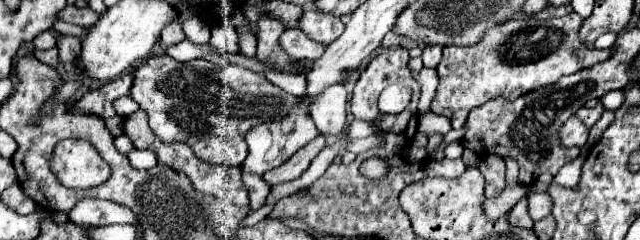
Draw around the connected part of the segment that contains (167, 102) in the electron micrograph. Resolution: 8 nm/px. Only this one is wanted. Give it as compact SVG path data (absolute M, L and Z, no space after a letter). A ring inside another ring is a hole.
M149 57L139 67L135 67L131 75L133 75L131 97L149 115L149 127L153 129L153 133L167 143L173 141L187 143L197 157L203 157L203 161L213 165L241 165L247 157L247 143L243 141L243 133L247 133L247 129L259 123L279 121L299 101L297 97L269 83L263 75L237 67L233 63L219 67L205 59L177 63L171 57Z

